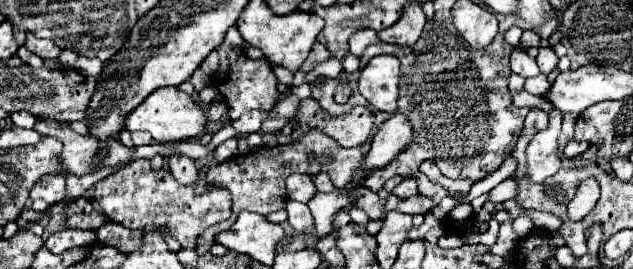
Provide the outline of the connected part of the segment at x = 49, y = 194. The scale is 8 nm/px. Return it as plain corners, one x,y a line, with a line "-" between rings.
44,175
30,191
30,199
44,199
48,205
64,201
64,175

